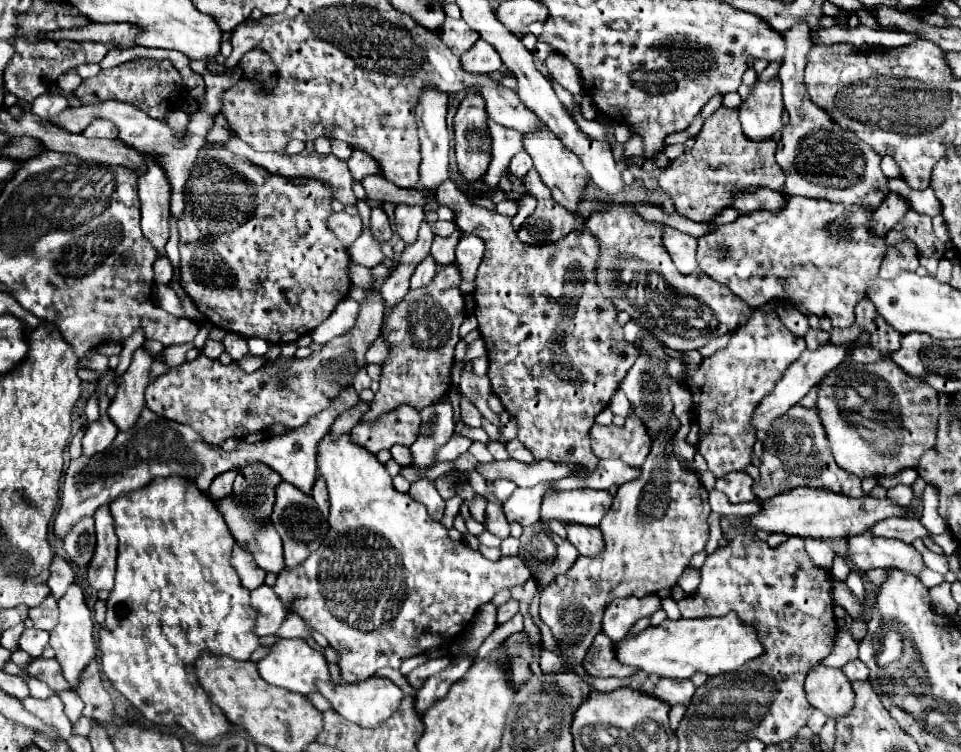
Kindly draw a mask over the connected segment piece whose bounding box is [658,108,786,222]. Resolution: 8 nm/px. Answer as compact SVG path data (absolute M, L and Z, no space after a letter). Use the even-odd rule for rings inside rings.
M718 108L706 118L694 148L672 160L672 164L658 174L658 184L670 194L682 216L694 222L708 222L722 210L730 208L732 198L738 192L754 192L758 188L780 192L784 188L786 174L774 158L776 146L776 140L748 140L742 132L738 110Z

